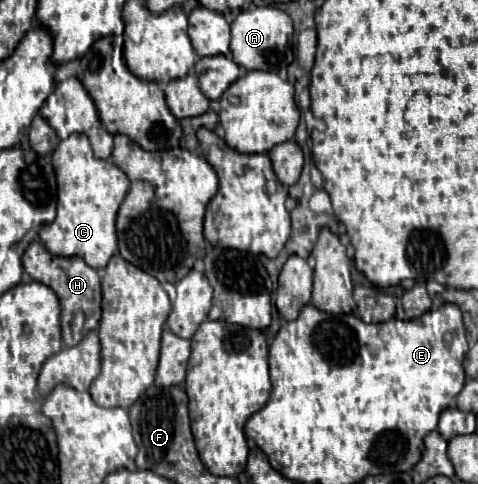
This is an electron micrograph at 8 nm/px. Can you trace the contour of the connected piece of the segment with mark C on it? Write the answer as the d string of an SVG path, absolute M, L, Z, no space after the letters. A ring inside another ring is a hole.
M75 133L67 141L59 143L59 147L53 151L53 167L57 175L57 217L53 223L41 227L39 237L47 247L47 251L51 251L53 255L81 257L89 267L103 269L109 263L109 259L119 251L115 219L131 183L127 175L119 171L119 167L115 167L115 163L93 157L91 143L83 133Z

